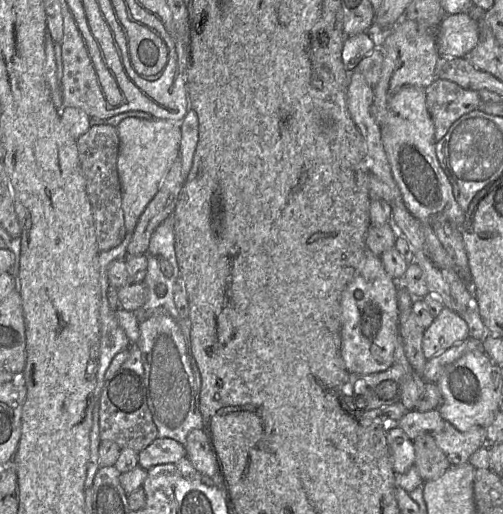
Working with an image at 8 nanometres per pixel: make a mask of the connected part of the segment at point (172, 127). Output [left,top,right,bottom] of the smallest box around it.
[117,119,181,232]

